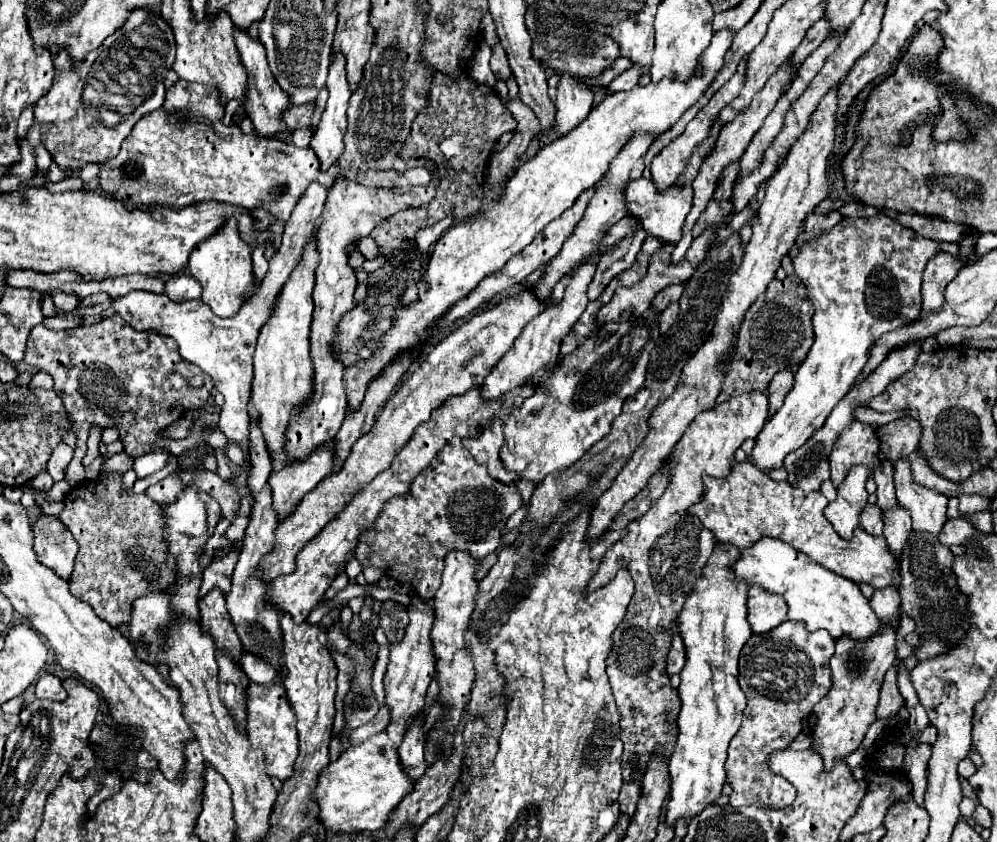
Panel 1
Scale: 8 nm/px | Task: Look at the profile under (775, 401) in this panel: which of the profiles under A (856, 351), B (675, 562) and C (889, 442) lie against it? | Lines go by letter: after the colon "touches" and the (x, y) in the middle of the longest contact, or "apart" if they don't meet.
A: touches (787, 393)
B: touches (768, 403)
C: apart

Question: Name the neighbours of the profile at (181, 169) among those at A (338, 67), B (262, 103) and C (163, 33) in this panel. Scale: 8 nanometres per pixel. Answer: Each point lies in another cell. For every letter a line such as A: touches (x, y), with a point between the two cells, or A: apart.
A: touches (319, 161)
B: touches (264, 136)
C: touches (129, 134)

